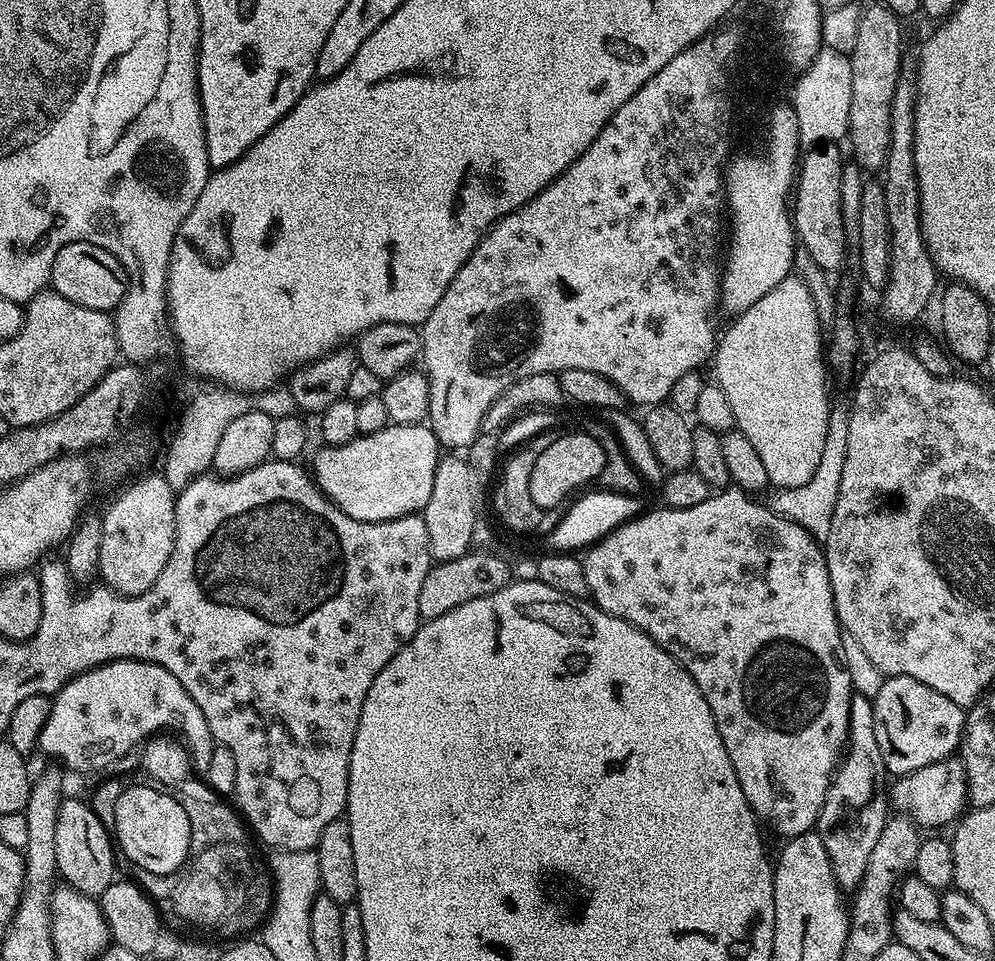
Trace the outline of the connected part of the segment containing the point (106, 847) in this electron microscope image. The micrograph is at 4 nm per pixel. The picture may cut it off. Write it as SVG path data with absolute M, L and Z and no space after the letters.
M61 799L60 809L58 810L58 824L54 826L54 854L56 855L56 870L59 879L67 887L78 890L87 896L99 898L106 890L106 886L110 886L114 879L112 848L114 852L113 837L106 825L99 820L99 816L92 809L91 803L84 802L83 804L80 800Z

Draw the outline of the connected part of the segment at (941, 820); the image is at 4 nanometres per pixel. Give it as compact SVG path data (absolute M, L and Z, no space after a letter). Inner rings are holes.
M949 758L940 760L937 764L922 766L922 770L914 770L899 777L895 783L896 785L893 788L891 785L890 788L891 807L924 830L940 830L943 824L951 825L959 821L968 804L968 779L964 763L959 758Z

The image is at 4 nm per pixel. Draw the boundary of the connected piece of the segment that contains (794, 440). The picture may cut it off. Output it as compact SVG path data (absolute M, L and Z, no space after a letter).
M787 276L770 294L758 298L754 306L739 313L728 329L723 329L714 353L716 364L715 383L720 385L722 394L734 410L736 428L746 434L754 450L762 457L766 478L773 489L802 486L814 478L818 462L822 462L822 446L826 443L828 429L828 380L824 377L826 368L826 340L820 337L822 325L814 298L799 276Z

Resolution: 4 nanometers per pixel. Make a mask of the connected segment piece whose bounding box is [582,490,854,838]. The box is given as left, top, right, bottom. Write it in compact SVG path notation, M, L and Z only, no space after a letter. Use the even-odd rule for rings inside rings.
M720 490L709 495L706 502L698 502L698 506L686 510L659 506L653 512L645 511L618 525L589 547L582 559L592 603L606 614L614 614L614 618L622 618L654 638L654 642L658 642L658 646L669 652L684 667L686 674L694 678L698 690L702 690L702 698L706 698L706 706L710 706L710 714L714 714L718 734L722 734L726 754L730 754L734 774L738 774L738 782L742 786L742 794L746 794L748 805L761 821L769 820L784 838L791 838L815 829L816 820L826 802L826 790L832 785L836 766L848 743L850 702L854 693L850 674L844 665L845 633L834 610L834 594L830 590L823 547L805 528L772 511L767 503L759 504L756 500L759 499L747 492Z

